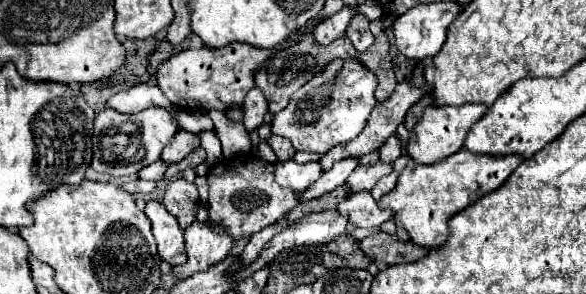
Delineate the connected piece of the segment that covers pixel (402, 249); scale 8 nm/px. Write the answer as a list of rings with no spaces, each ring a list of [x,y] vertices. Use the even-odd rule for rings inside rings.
[[[383,231],[361,239],[359,247],[365,251],[365,255],[369,255],[371,261],[383,261],[387,265],[411,263],[411,261],[425,257],[425,253],[429,251],[429,249],[417,247],[411,241],[401,243],[395,235],[389,235],[389,233],[383,233]]]

